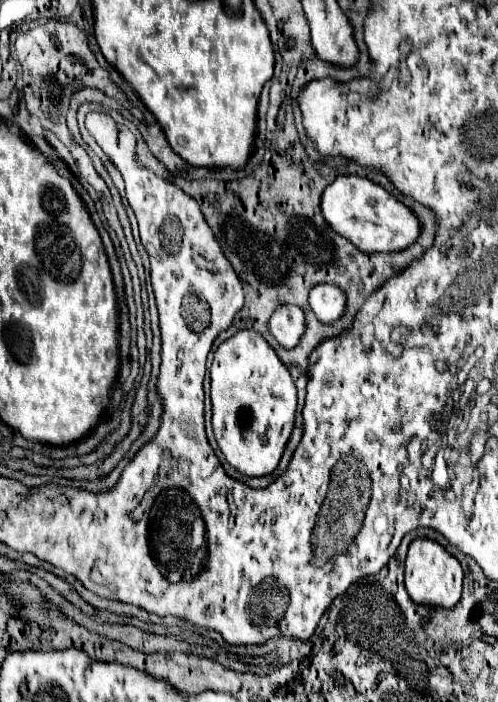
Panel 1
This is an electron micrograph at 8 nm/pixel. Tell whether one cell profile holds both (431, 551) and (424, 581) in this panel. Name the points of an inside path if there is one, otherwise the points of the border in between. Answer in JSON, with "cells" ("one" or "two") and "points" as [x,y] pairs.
{"cells":"one","points":[[428,569]]}

